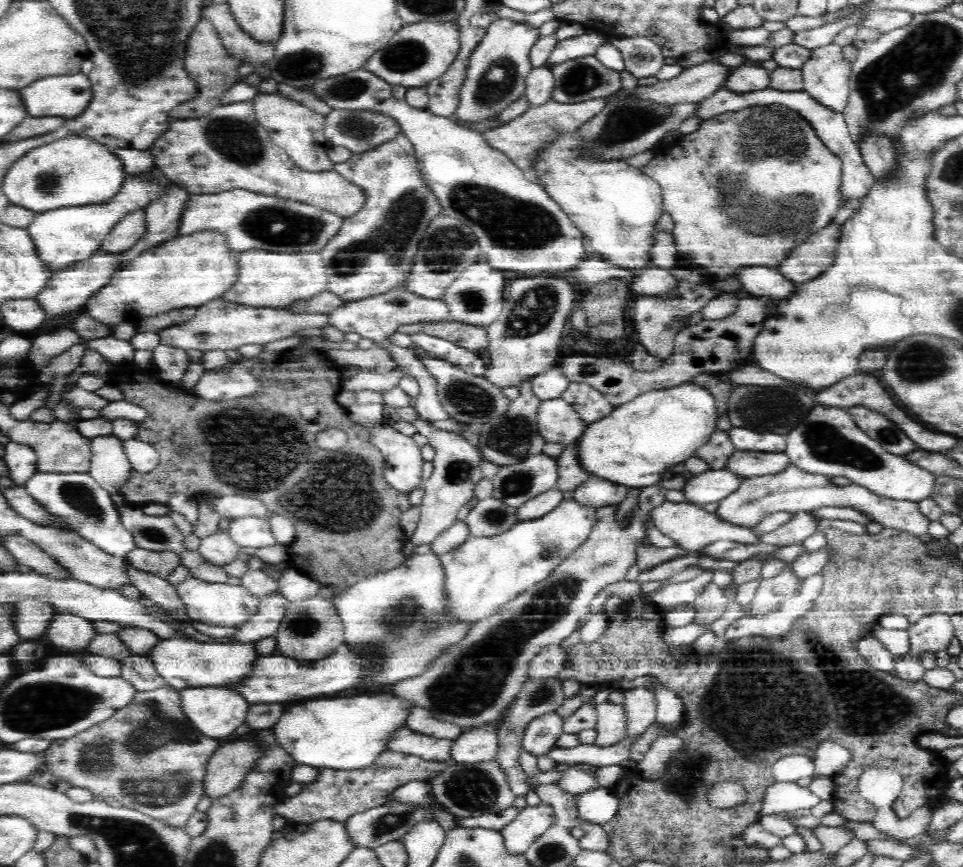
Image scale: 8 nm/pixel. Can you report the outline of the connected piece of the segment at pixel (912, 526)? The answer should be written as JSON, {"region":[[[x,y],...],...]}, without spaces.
{"region":[[[791,464],[786,470],[778,474],[766,474],[766,476],[752,476],[744,478],[740,489],[730,497],[718,502],[719,508],[716,511],[722,520],[730,521],[734,525],[753,527],[762,517],[778,511],[816,511],[823,507],[849,507],[858,512],[868,515],[871,520],[882,524],[883,528],[896,528],[904,533],[914,536],[926,534],[930,520],[920,513],[919,505],[916,502],[894,500],[870,493],[866,488],[851,483],[848,486],[834,486],[830,476],[823,474],[810,474],[804,472]]]}

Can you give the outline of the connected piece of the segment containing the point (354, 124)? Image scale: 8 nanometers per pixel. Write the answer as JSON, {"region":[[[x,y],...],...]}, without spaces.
{"region":[[[332,108],[323,132],[332,146],[344,146],[359,154],[391,140],[401,132],[399,128],[394,117],[376,110]]]}

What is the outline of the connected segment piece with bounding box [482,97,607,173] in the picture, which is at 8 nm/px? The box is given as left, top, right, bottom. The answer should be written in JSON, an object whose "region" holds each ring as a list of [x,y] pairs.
{"region":[[[607,97],[592,99],[581,103],[562,104],[550,100],[542,106],[530,107],[524,114],[520,114],[518,118],[503,122],[491,130],[486,130],[482,133],[483,142],[487,146],[502,153],[507,159],[512,160],[512,163],[518,168],[528,173],[531,168],[531,156],[536,149],[546,142],[552,140],[560,132],[573,130],[578,128],[580,124],[586,124],[595,113],[598,113],[603,108],[603,104]]]}

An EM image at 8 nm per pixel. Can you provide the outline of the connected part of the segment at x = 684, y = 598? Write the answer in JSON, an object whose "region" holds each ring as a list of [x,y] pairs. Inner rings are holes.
{"region":[[[700,573],[696,578],[677,583],[666,583],[652,594],[652,602],[659,609],[669,607],[680,607],[693,603],[696,597],[702,592],[708,576]]]}

